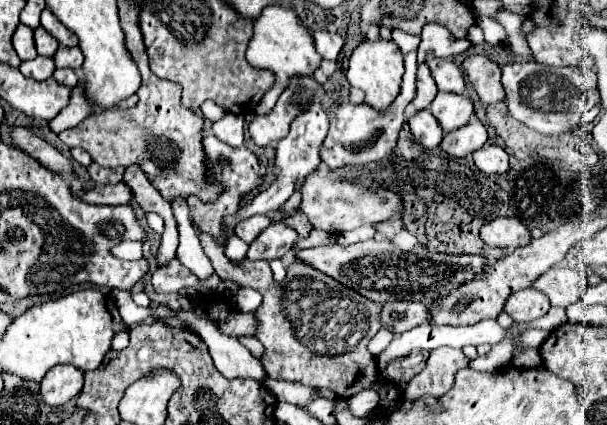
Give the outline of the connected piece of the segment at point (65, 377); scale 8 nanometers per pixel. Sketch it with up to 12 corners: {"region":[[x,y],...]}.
{"region":[[54,366],[40,392],[50,406],[62,406],[84,386],[84,372]]}

